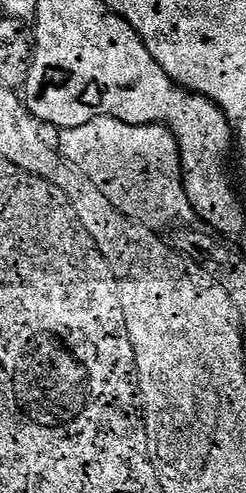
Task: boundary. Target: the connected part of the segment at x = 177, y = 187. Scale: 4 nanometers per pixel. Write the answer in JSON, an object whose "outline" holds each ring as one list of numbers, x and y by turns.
{"outline":[[92,118,73,130,60,130,58,136,60,155,70,160,70,164,82,168,82,172,86,172,86,176,94,180,94,185,102,192,102,196,106,196,106,200,110,200,110,204,114,204,114,208,127,218,133,218,141,226,149,228,172,228,193,221,192,205,184,187,184,173,180,171,180,153,176,139,165,126,135,126,113,118]]}

